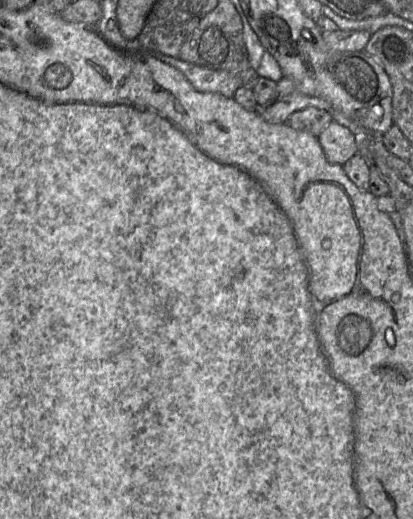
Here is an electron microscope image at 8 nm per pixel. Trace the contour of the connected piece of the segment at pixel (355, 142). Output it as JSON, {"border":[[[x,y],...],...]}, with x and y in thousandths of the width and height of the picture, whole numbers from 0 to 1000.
{"border":[[[804,233],[768,262],[789,306],[804,316],[833,318],[869,291],[869,268],[845,249]]]}

